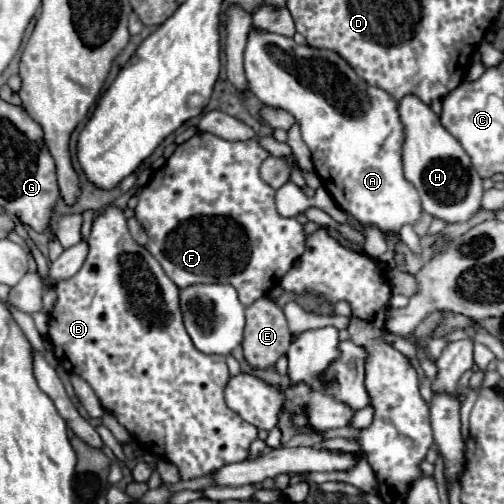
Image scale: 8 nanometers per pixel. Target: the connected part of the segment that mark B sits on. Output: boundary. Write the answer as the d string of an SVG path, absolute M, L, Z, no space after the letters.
M108 204L104 208L102 214L98 214L92 222L92 232L90 232L90 238L88 238L88 256L82 264L82 268L78 270L76 276L72 276L70 280L64 280L56 286L56 294L58 294L58 300L54 304L54 310L50 314L50 322L48 322L48 340L52 342L52 348L54 348L54 354L60 362L60 366L68 372L68 374L78 374L82 376L90 386L92 390L96 392L96 396L100 398L102 406L112 412L118 422L134 436L138 438L144 448L150 452L150 454L156 454L158 458L164 458L168 462L172 462L178 470L180 470L180 476L182 480L192 480L192 478L200 478L200 476L210 476L214 474L216 470L220 470L222 466L226 464L236 464L236 462L242 462L248 458L248 448L250 444L256 440L256 426L244 422L236 412L232 412L226 402L224 402L224 388L226 388L226 382L228 382L228 366L226 366L226 356L208 356L208 354L200 354L194 346L192 346L192 340L188 338L186 330L184 330L184 324L182 324L182 318L180 318L180 306L178 306L178 286L164 274L162 266L156 262L156 258L146 250L142 248L140 244L136 244L136 240L130 236L130 230L128 230L128 224L126 224L126 216L124 216L124 210L118 208L116 204Z

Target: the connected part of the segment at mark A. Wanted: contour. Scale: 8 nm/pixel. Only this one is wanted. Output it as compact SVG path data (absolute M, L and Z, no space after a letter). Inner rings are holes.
M250 32L248 36L248 46L246 46L246 52L244 52L244 70L246 70L246 78L248 78L248 84L250 84L250 92L262 100L266 106L270 108L278 108L278 110L286 110L290 112L296 122L300 124L300 132L302 132L302 140L306 142L306 146L310 148L312 152L312 162L314 162L314 170L318 174L318 178L322 180L322 184L326 186L326 190L330 192L330 196L334 198L334 202L350 216L354 216L364 228L368 226L376 226L380 232L400 232L402 226L406 224L416 224L422 216L422 204L420 204L420 196L416 192L416 188L404 178L404 170L402 170L402 146L404 146L404 126L400 122L400 116L398 116L398 104L396 100L384 92L382 88L374 88L374 86L368 86L356 72L354 68L334 50L324 50L324 48L312 48L308 44L300 46L296 44L292 38L286 38L286 36L280 36L280 34L268 34L268 32ZM358 82L364 82L364 92L360 94L358 90Z

